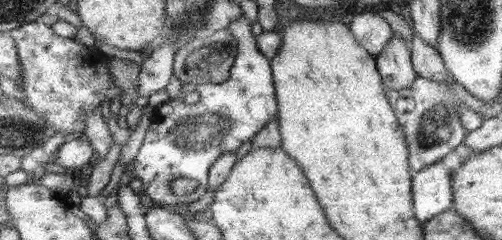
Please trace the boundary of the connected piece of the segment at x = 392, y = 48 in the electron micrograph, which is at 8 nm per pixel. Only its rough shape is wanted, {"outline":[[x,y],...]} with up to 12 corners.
{"outline":[[397,35],[378,54],[389,90],[417,79],[410,46]]}

